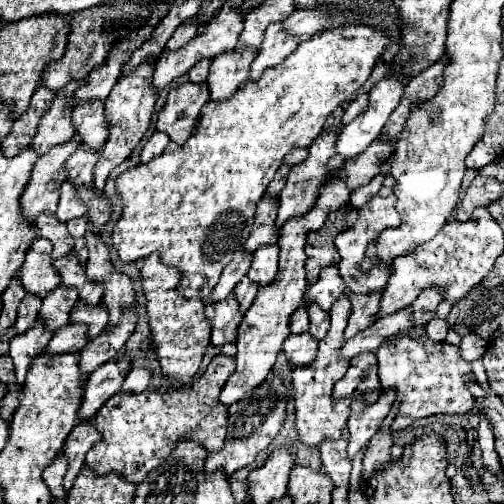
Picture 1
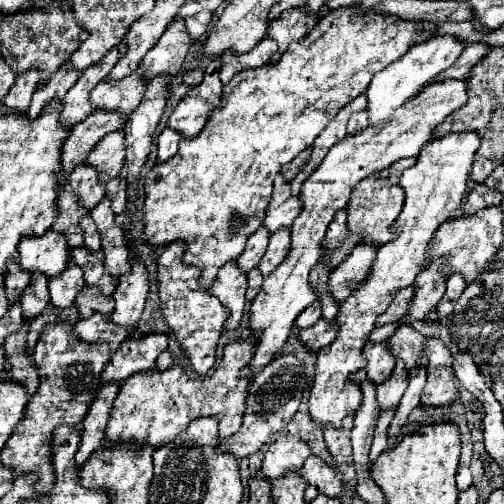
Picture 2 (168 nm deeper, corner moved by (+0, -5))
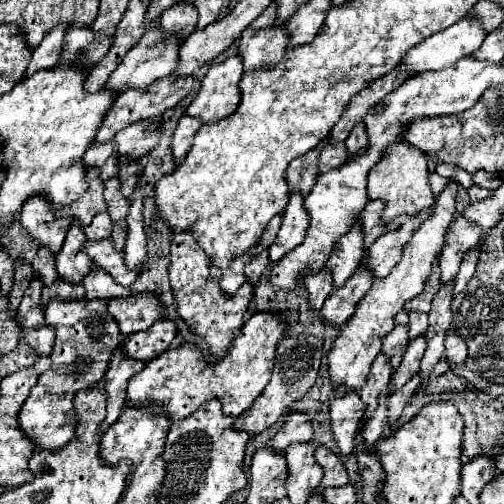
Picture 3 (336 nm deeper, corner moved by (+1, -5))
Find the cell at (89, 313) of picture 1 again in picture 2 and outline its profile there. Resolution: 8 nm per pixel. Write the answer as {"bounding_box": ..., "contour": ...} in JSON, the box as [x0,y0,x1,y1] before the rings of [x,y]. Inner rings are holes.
{"bounding_box":[74,287,114,319],"contour":[[[84,287],[78,293],[74,305],[78,309],[80,319],[88,319],[96,313],[100,313],[102,317],[110,317],[110,313],[114,311],[114,299],[102,297],[102,293],[98,293],[98,289],[94,289],[94,287]]]}

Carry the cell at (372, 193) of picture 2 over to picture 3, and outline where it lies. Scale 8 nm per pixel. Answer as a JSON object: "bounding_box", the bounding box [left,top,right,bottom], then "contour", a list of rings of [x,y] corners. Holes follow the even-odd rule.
{"bounding_box":[367,141,435,223],"contour":[[[397,141],[395,145],[389,145],[381,161],[369,171],[367,191],[369,191],[369,199],[387,201],[387,207],[383,211],[385,223],[393,221],[393,217],[397,215],[403,215],[403,213],[413,215],[425,207],[431,207],[435,197],[429,185],[429,169],[427,169],[425,153],[421,153],[421,149],[409,145],[407,141]]]}

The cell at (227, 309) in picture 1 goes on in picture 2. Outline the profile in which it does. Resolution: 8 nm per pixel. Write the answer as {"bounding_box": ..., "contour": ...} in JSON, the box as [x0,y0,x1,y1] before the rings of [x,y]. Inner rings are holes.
{"bounding_box":[208,261,246,331],"contour":[[[234,261],[230,265],[224,265],[218,271],[216,281],[208,289],[210,295],[218,297],[220,303],[230,309],[230,317],[224,325],[224,331],[234,331],[240,325],[242,313],[244,313],[244,293],[246,293],[246,275],[238,273],[238,267]]]}

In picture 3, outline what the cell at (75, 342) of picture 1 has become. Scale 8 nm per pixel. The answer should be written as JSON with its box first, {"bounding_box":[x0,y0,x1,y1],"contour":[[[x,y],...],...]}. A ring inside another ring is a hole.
{"bounding_box":[109,295,165,337],"contour":[[[131,295],[131,297],[117,297],[109,301],[109,313],[119,323],[121,333],[127,337],[131,333],[139,333],[153,325],[155,321],[165,319],[165,307],[157,295]]]}

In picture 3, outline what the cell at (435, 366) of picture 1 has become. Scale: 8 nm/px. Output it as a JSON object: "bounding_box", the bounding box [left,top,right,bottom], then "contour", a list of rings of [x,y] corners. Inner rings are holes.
{"bounding_box":[409,311,427,337],"contour":[[[409,311],[409,337],[417,337],[427,329],[427,315],[421,311]]]}

